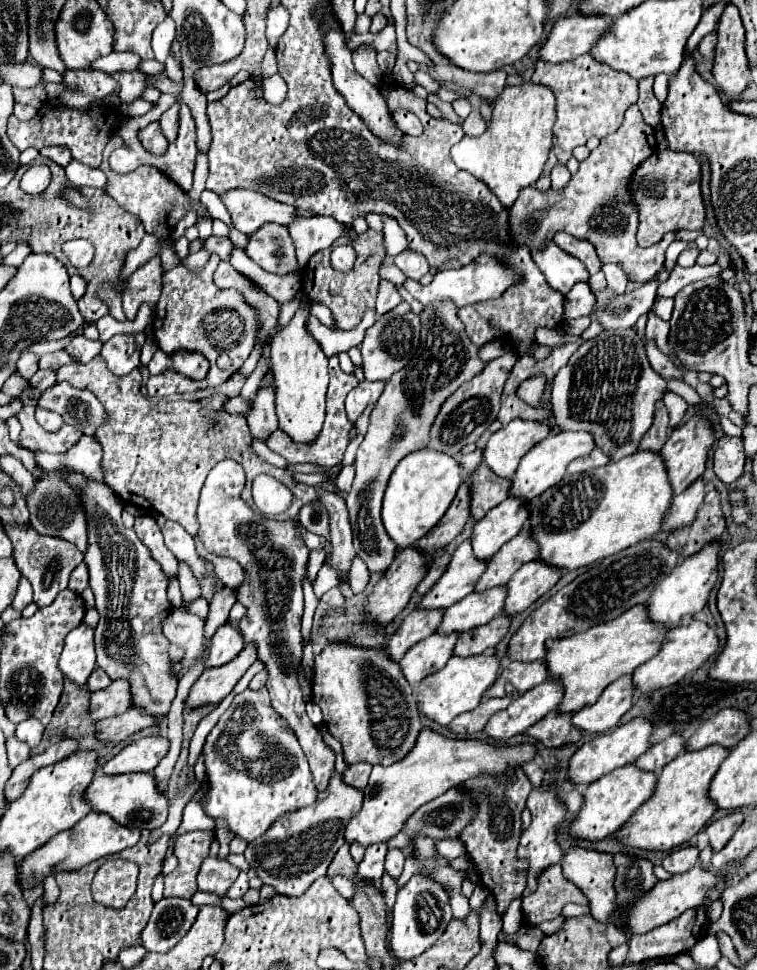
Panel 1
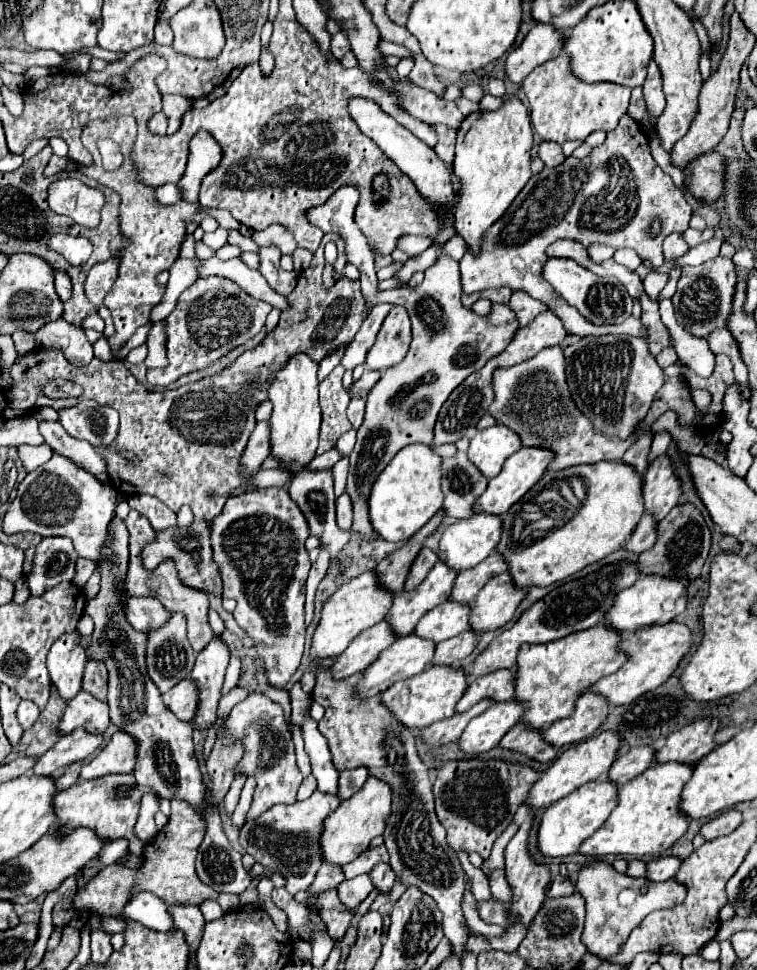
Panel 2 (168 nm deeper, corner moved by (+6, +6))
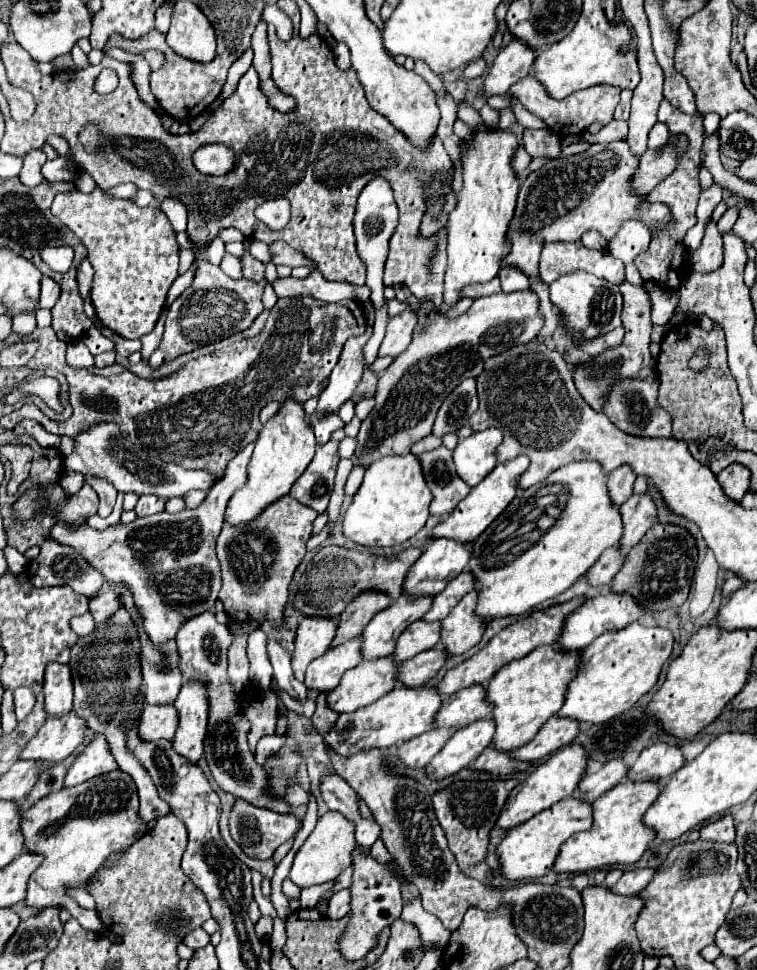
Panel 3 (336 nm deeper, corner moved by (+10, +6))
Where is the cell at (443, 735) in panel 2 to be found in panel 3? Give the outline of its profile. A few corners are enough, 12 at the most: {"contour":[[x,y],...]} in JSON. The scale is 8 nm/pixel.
{"contour":[[431,729],[403,743],[397,757],[403,765],[425,767],[455,733]]}

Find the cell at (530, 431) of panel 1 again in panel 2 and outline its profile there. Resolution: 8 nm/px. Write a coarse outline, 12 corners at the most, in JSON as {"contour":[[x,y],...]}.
{"contour":[[503,423],[475,433],[467,455],[487,479],[499,475],[521,437]]}

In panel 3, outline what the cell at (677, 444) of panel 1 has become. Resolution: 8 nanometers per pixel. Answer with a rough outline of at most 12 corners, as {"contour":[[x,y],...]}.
{"contour":[[649,493],[631,495],[619,507],[627,553],[657,521]]}

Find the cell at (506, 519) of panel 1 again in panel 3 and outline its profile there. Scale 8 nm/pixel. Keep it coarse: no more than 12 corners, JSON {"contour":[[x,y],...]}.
{"contour":[[431,539],[403,593],[441,593],[463,571],[471,545]]}

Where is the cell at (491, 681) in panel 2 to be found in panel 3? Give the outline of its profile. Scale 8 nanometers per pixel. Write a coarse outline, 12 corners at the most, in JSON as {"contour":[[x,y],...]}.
{"contour":[[471,685],[443,699],[433,725],[463,729],[491,719],[485,689]]}

